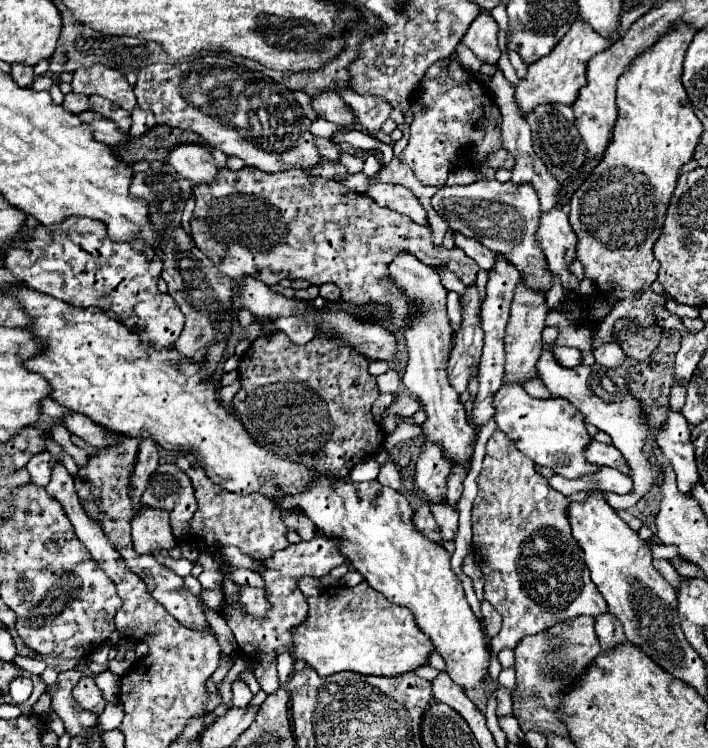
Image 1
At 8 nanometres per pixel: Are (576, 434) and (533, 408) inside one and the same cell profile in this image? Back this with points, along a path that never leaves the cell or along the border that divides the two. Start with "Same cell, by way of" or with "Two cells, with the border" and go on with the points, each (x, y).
Same cell, by way of (548, 435)

